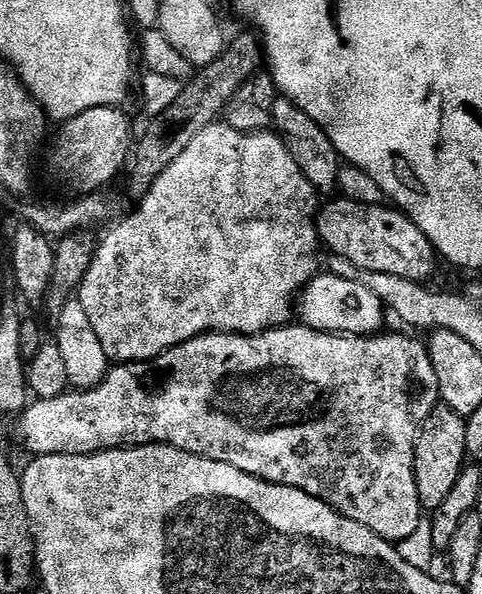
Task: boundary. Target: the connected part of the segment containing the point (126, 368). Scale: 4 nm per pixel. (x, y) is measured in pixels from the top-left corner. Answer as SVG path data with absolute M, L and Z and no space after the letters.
M288 323L273 329L267 329L263 333L205 333L189 339L185 344L178 345L172 349L165 350L159 357L154 357L152 361L129 361L126 363L115 363L108 368L107 377L97 387L92 389L80 389L78 391L68 391L57 395L53 399L35 399L28 404L22 413L18 414L19 421L19 441L31 452L31 455L44 457L45 455L89 455L90 453L104 453L106 449L121 449L124 447L134 447L136 445L171 445L175 449L184 449L187 453L192 453L198 457L208 457L221 463L229 463L229 467L237 467L237 471L245 471L254 477L260 477L262 481L272 481L275 485L288 485L294 489L305 491L317 499L321 499L325 504L330 505L340 513L342 517L353 519L369 531L373 531L381 539L397 543L401 539L408 537L417 523L421 523L425 517L419 508L419 496L417 495L417 479L415 478L415 440L419 437L419 430L422 429L425 419L435 410L435 406L440 404L439 388L437 387L437 371L433 371L433 363L427 354L426 344L422 340L414 341L411 337L402 337L399 333L387 333L382 335L368 335L366 337L352 337L350 335L340 335L337 333L319 333L316 329L310 329L308 325L302 323Z

